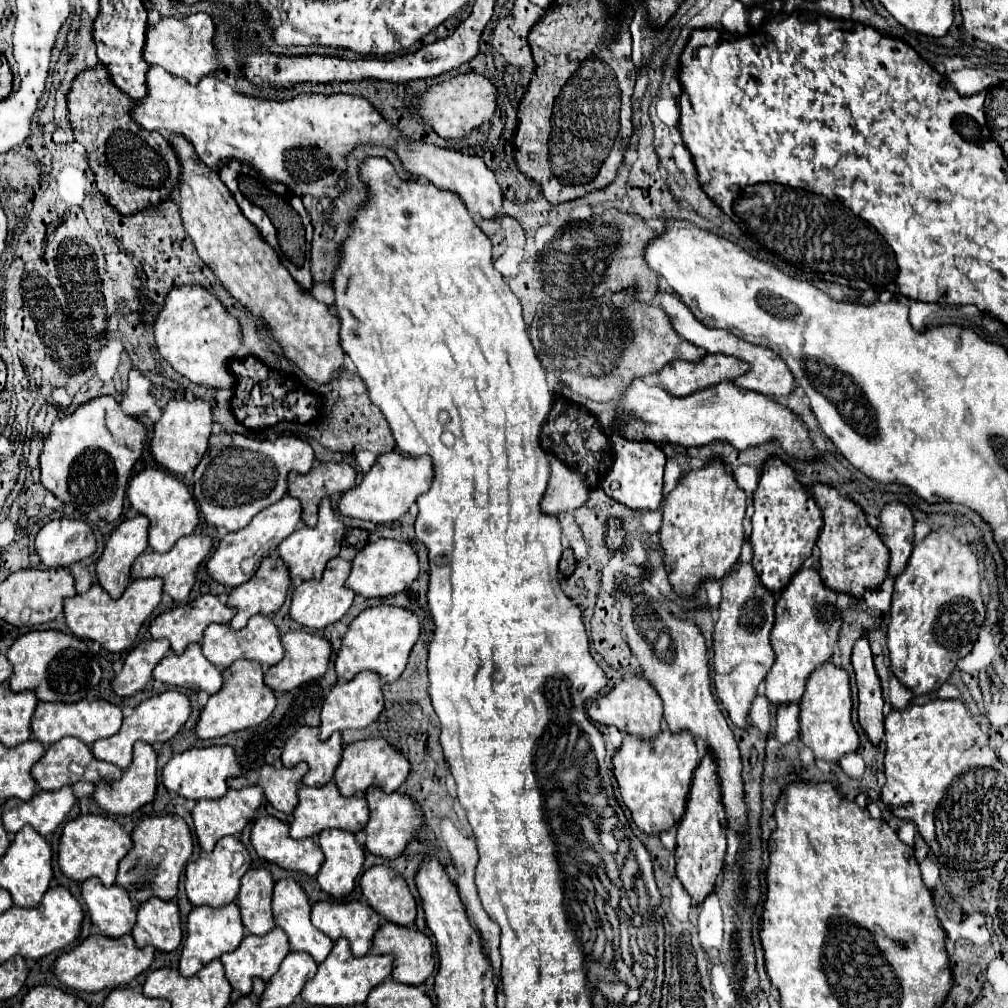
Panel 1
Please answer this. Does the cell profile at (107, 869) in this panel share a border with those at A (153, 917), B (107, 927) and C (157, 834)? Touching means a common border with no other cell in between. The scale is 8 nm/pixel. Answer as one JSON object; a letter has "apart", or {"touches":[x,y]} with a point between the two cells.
{"A":"apart","B":{"touches":[99,880]},"C":{"touches":[124,856]}}

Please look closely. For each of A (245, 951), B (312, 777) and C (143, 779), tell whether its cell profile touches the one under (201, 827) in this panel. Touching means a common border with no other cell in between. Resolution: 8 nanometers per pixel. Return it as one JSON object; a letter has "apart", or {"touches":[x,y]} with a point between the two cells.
{"A":"apart","B":"apart","C":"apart"}

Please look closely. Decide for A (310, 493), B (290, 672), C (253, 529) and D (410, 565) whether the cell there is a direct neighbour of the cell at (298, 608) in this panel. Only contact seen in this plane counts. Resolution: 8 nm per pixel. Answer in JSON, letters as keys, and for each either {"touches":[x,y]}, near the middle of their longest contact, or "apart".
{"A":"apart","B":{"touches":[312,630]},"C":"apart","D":{"touches":[346,580]}}

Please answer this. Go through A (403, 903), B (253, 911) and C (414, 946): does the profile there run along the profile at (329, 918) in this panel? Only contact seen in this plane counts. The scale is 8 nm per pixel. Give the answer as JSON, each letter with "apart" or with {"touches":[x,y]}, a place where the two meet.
{"A":{"touches":[372,908]},"B":"apart","C":{"touches":[374,935]}}

